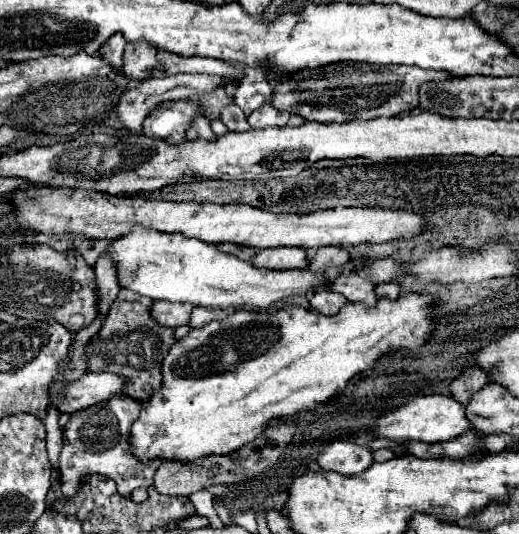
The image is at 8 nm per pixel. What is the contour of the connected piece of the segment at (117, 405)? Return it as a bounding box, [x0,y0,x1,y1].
[60,395,160,497]

